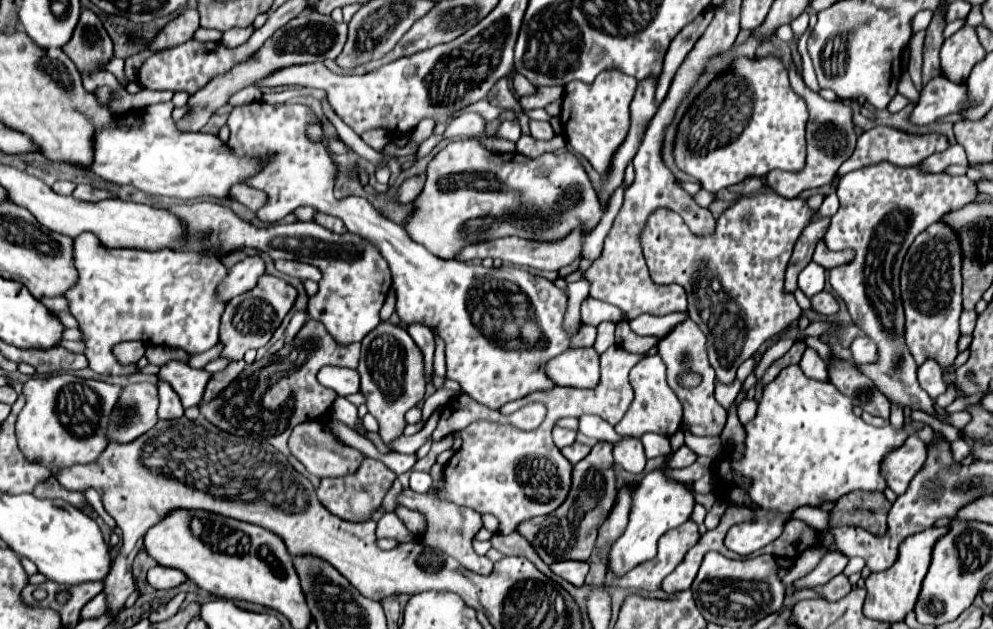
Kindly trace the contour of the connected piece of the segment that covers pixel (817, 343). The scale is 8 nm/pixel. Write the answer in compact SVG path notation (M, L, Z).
M806 337L804 339L804 342L807 346L813 348L817 351L819 356L825 361L828 362L831 356L831 351L829 346L824 343L820 338L818 337Z

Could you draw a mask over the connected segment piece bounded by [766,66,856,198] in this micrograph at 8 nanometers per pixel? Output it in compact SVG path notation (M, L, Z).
M796 66L790 70L790 86L792 90L806 100L810 118L806 124L806 140L808 140L808 162L802 172L782 172L782 170L772 170L766 174L766 184L770 190L774 190L780 196L794 198L804 190L812 190L826 186L832 182L832 178L838 174L838 168L850 154L854 152L856 146L856 134L854 134L854 122L852 122L852 110L844 102L828 102L820 94L812 92L802 78L796 72Z

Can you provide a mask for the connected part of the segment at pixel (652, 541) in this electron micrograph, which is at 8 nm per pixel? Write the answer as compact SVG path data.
M678 430L672 438L670 438L670 444L672 444L672 452L666 456L664 464L652 472L648 472L636 492L634 492L634 502L632 502L632 510L630 510L630 522L624 530L624 534L612 544L610 548L610 556L608 556L608 566L610 570L614 570L616 574L626 574L628 570L632 570L634 566L638 566L640 562L646 562L650 558L654 558L656 554L656 548L658 548L658 540L662 534L666 534L668 530L672 528L678 528L680 524L684 524L692 510L694 510L694 492L686 488L684 482L678 482L678 480L672 480L668 478L666 470L668 470L668 462L672 458L672 454L676 452L681 446L685 444L684 433Z

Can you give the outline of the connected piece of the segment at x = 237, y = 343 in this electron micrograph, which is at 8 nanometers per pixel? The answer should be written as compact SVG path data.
M264 274L258 280L256 288L232 298L224 310L222 324L220 324L220 342L224 344L222 356L226 356L230 360L240 360L246 350L250 350L250 348L258 350L258 348L266 346L270 342L274 330L284 320L284 316L292 310L296 298L298 298L298 290L292 284L288 284L282 278L268 276L268 274Z

